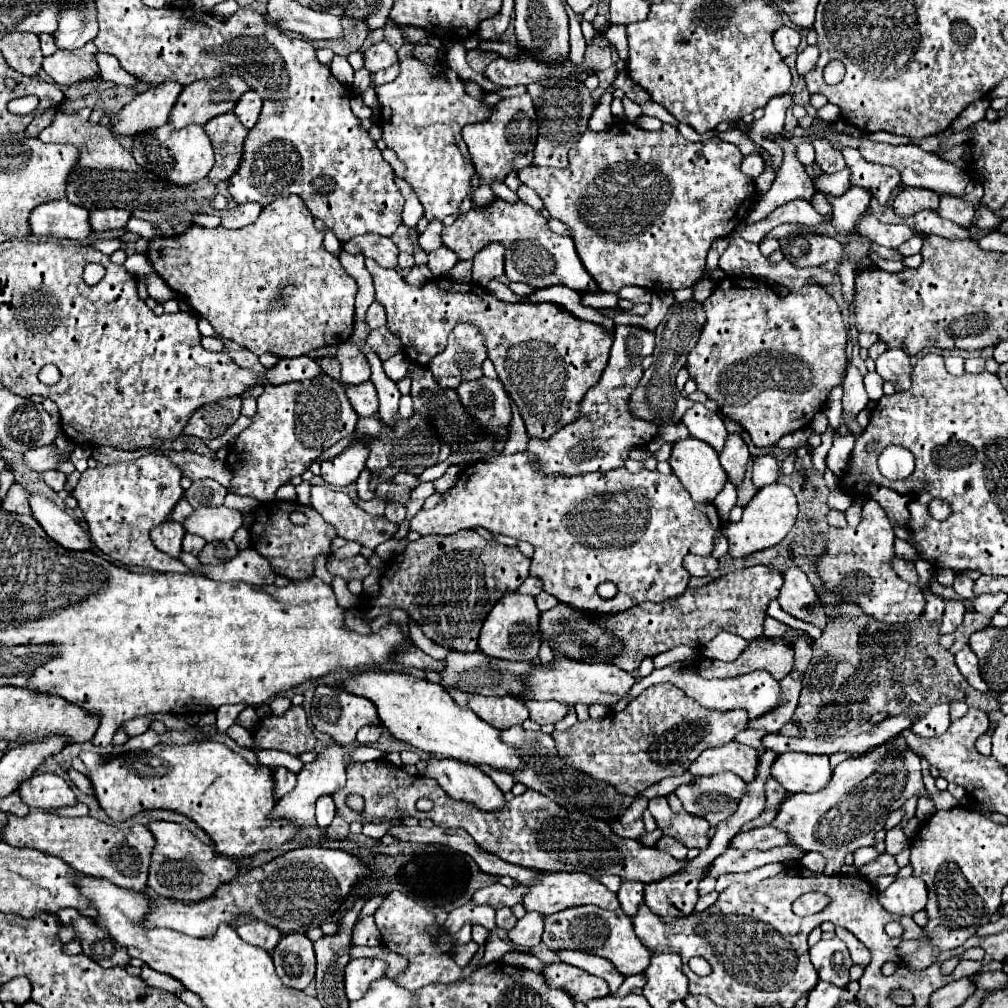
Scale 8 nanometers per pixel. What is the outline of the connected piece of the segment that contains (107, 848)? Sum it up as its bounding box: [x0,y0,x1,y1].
[2,812,154,890]

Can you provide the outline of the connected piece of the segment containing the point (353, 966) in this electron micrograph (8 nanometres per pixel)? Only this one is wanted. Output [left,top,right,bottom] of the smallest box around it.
[344,958,388,1000]

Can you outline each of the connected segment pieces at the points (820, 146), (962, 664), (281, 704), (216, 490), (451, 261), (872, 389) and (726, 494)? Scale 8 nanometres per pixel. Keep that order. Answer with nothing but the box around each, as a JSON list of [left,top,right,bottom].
[[812,136,844,174],[956,644,988,692],[269,697,292,716],[186,478,228,508],[428,246,458,276],[864,372,882,404],[714,482,736,522]]

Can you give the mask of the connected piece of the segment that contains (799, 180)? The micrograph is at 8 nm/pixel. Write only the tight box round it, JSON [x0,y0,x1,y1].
[748,140,816,222]

